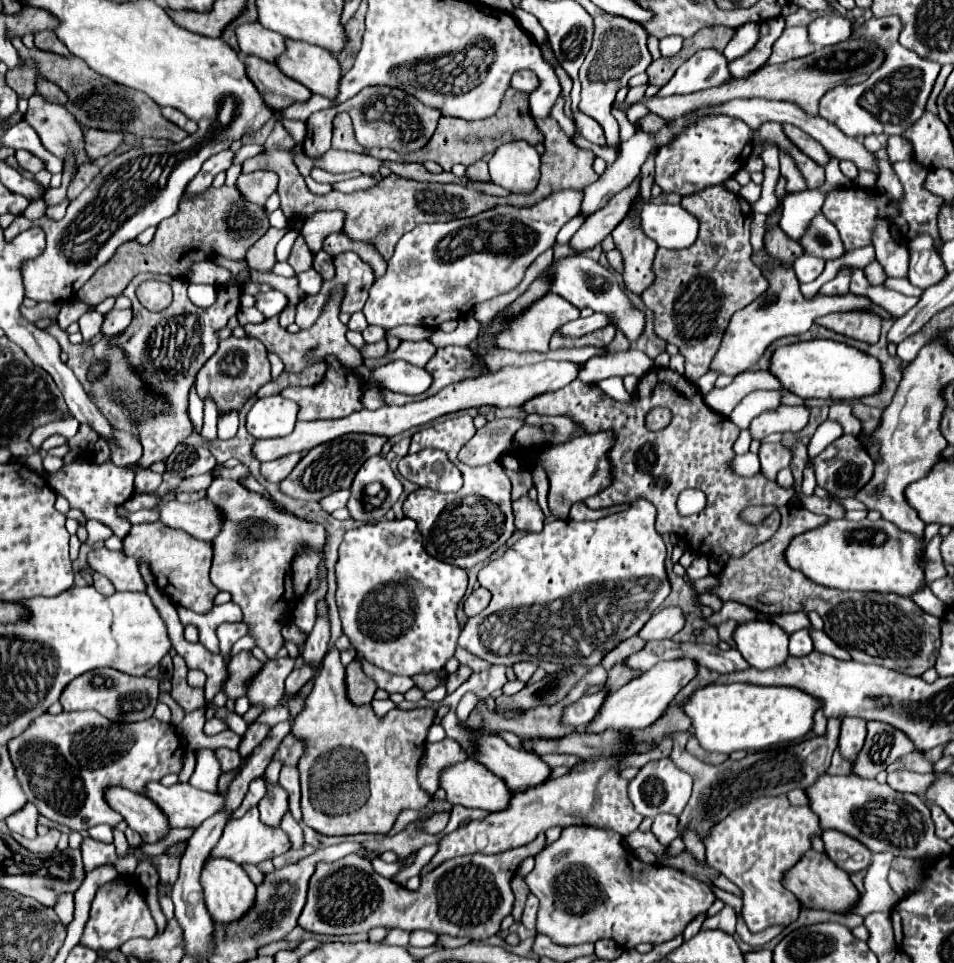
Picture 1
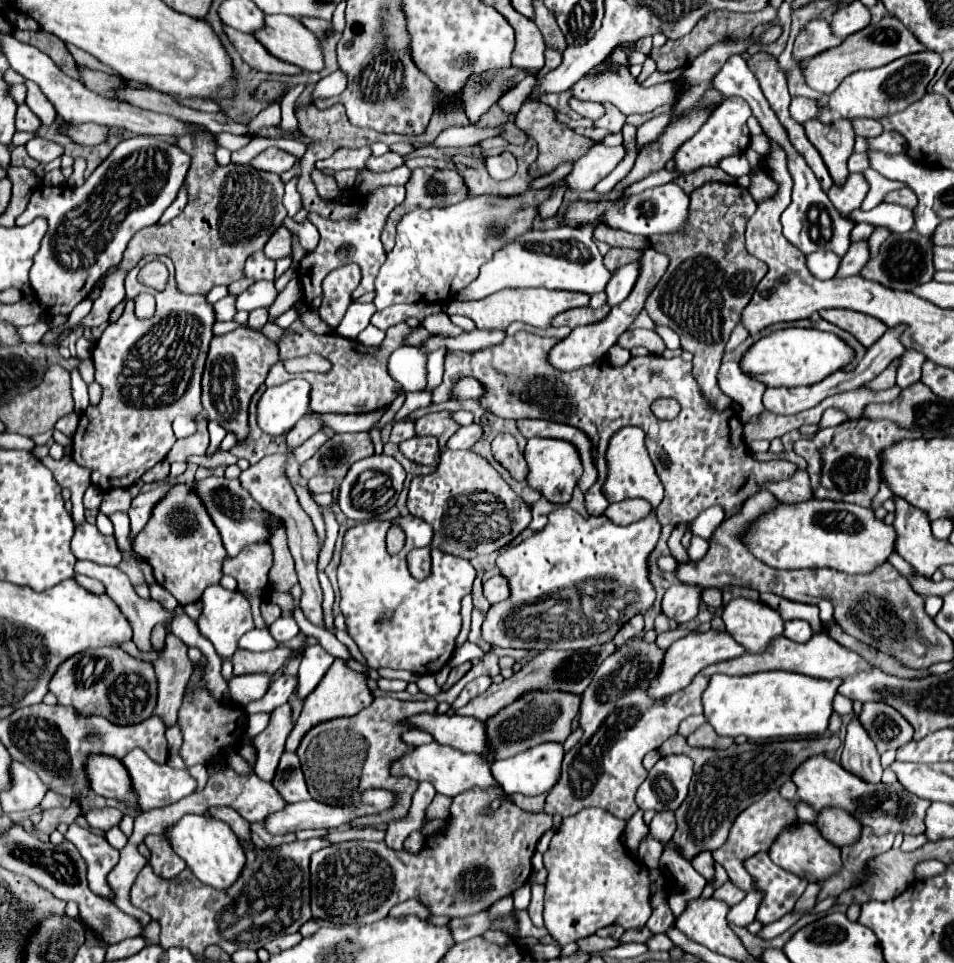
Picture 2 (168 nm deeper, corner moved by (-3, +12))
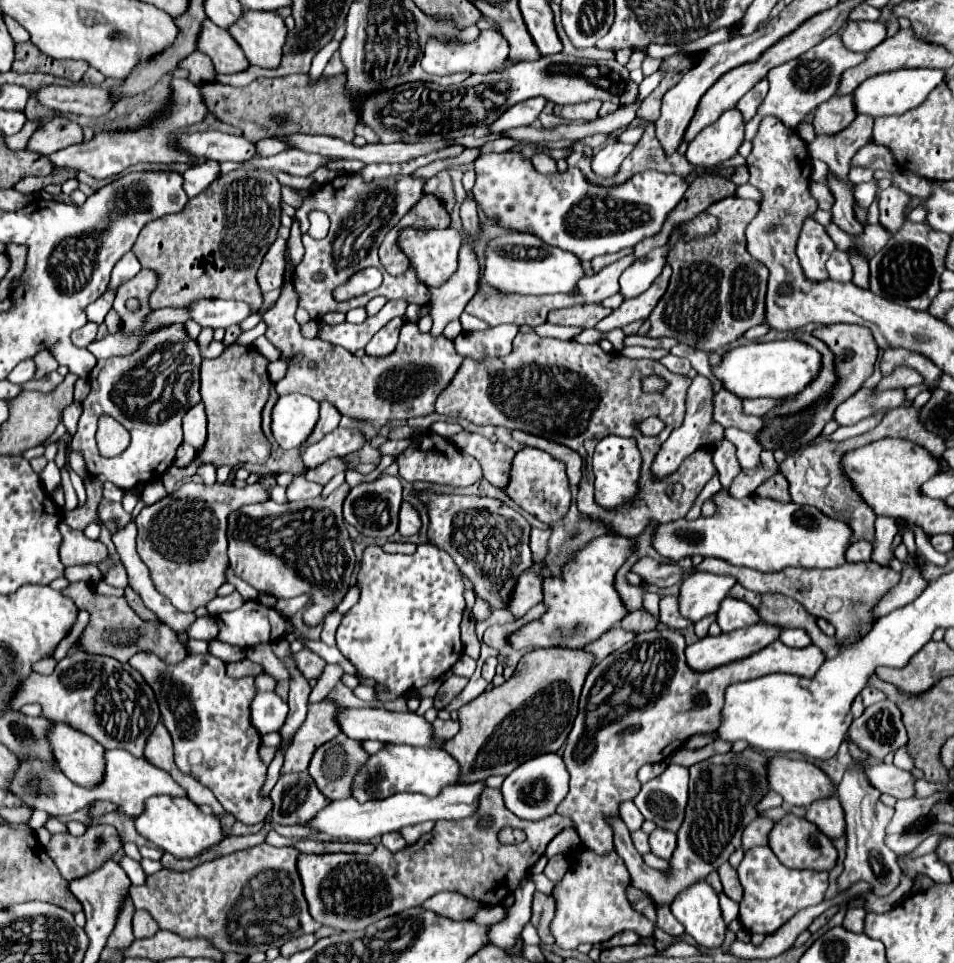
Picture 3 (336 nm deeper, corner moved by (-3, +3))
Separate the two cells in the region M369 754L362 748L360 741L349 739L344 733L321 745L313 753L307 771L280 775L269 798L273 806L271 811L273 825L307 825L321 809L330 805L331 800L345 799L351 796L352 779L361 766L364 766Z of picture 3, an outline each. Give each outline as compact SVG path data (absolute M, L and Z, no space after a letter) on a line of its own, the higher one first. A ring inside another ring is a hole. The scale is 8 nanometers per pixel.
M339 732L334 739L316 749L307 771L328 800L345 799L351 796L352 779L368 757L360 741Z
M309 771L280 775L273 788L269 794L269 798L273 803L271 811L273 825L306 826L307 822L312 821L316 814L320 813L320 810L330 805L331 802L331 800L328 800L328 797L324 796L317 789L316 783L309 774Z

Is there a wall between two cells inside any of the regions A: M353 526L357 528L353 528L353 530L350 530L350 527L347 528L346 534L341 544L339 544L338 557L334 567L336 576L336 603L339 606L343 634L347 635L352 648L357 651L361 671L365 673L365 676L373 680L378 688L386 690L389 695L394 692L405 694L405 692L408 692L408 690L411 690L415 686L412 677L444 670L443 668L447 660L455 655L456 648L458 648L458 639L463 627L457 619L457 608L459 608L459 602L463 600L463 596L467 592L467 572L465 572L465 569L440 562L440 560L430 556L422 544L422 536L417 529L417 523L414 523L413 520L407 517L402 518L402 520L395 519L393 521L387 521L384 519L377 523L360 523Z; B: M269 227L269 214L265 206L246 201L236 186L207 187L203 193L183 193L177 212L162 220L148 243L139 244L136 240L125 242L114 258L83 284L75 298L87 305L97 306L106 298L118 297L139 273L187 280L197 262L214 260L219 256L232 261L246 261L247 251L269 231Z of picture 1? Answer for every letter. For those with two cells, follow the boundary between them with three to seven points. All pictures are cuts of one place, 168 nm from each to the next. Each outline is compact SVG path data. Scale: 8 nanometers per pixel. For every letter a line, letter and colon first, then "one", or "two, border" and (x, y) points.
A: two, border (359, 657), (361, 656), (369, 662), (376, 664), (385, 671), (411, 677)
B: one

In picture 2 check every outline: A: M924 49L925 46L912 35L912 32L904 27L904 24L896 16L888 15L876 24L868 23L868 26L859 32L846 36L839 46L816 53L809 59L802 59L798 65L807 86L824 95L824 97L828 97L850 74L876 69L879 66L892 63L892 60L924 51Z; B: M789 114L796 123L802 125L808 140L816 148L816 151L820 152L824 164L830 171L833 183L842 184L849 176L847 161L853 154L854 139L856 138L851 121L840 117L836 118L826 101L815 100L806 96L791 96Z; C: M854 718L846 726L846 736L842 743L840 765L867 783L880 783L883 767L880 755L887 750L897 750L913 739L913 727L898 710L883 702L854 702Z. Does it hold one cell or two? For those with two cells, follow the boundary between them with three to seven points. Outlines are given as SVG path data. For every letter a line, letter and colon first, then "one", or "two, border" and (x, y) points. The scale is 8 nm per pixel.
A: one
B: two, border (835, 117), (829, 124), (824, 124), (815, 118), (808, 119), (801, 124)
C: two, border (863, 703), (858, 719), (880, 754)

